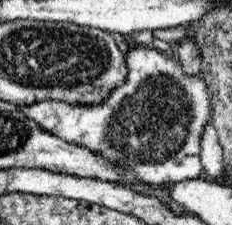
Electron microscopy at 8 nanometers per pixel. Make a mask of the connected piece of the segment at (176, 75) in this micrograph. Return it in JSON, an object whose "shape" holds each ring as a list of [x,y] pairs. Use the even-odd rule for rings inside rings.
{"shape":[[[152,45],[135,48],[126,55],[126,77],[124,83],[116,87],[108,99],[102,103],[66,103],[59,99],[44,99],[38,103],[20,106],[26,118],[36,122],[48,133],[56,134],[70,144],[82,146],[90,152],[98,153],[110,164],[130,170],[134,180],[146,185],[172,185],[181,181],[198,179],[201,165],[201,143],[204,126],[213,123],[213,97],[203,75],[188,75],[176,54],[165,56]]]}

